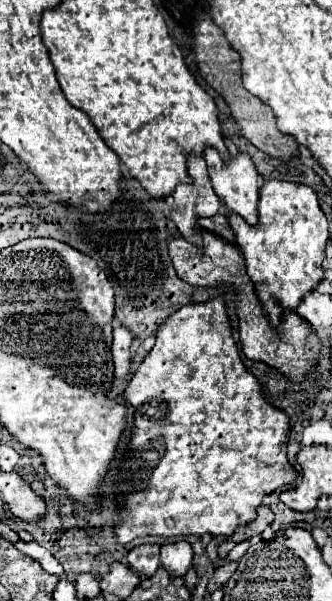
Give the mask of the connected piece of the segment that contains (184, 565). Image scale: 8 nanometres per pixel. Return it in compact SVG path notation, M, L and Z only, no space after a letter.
M176 542L176 544L162 546L160 558L170 578L184 576L192 566L192 546L188 542Z

